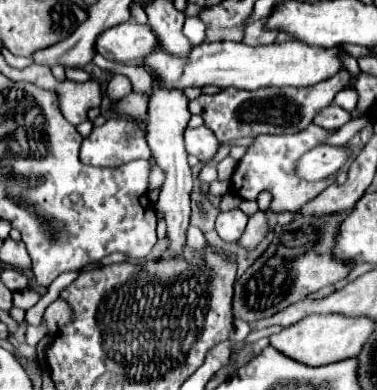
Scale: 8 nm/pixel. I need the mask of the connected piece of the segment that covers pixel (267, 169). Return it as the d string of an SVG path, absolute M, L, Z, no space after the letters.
M309 125L307 129L303 129L303 133L295 133L289 137L271 137L271 135L263 135L257 137L255 143L251 147L247 147L247 153L241 157L241 161L237 163L233 175L231 175L231 191L243 199L251 199L255 201L259 197L259 193L267 191L271 193L271 205L269 205L269 213L283 213L283 211L299 211L307 201L315 199L323 189L327 189L329 185L335 183L335 177L325 177L319 181L311 181L307 183L305 179L301 179L297 175L297 161L299 157L303 157L307 151L311 151L317 145L323 145L329 137L333 135L333 131L327 131L319 125Z

